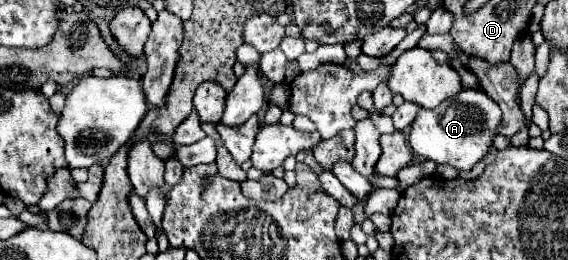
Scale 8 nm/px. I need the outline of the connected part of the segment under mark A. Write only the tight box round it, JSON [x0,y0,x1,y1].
[409,90,501,170]

